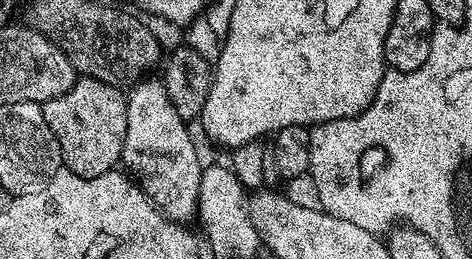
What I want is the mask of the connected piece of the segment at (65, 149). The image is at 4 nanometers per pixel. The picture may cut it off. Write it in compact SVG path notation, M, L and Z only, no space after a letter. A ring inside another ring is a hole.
M82 76L75 79L64 94L42 105L44 122L48 122L48 130L52 130L60 146L63 165L78 176L96 178L115 171L121 161L128 114L126 96L118 88L121 87L95 80L92 76Z

